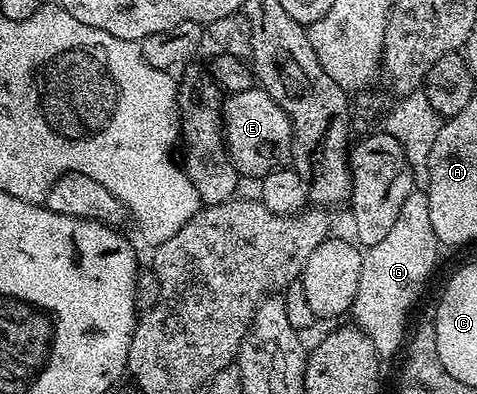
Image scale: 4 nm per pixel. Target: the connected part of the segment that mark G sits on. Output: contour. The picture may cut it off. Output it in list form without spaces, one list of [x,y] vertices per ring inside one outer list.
[[[411,191],[409,197],[405,197],[405,205],[401,205],[401,213],[397,213],[397,221],[393,221],[388,235],[378,245],[363,251],[361,285],[357,285],[357,297],[349,312],[350,318],[356,319],[352,320],[359,330],[370,337],[379,356],[400,354],[409,331],[407,314],[419,290],[426,285],[439,259],[439,251],[441,244],[433,233],[433,224],[429,218],[429,197],[426,191]]]

